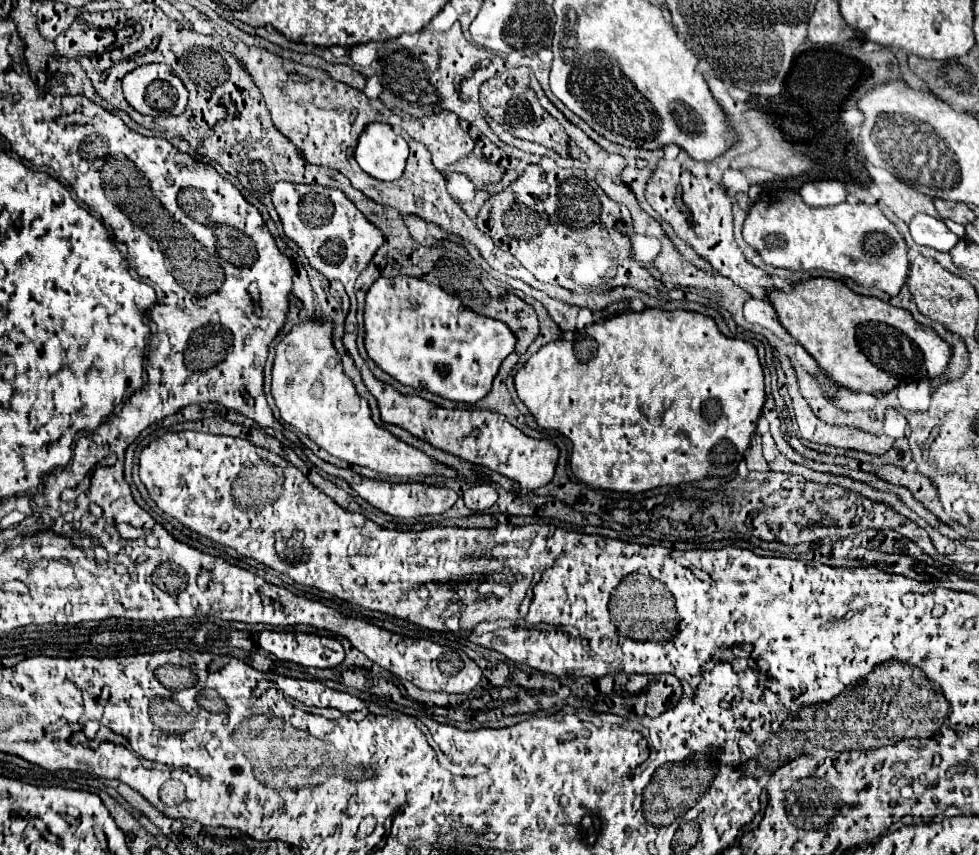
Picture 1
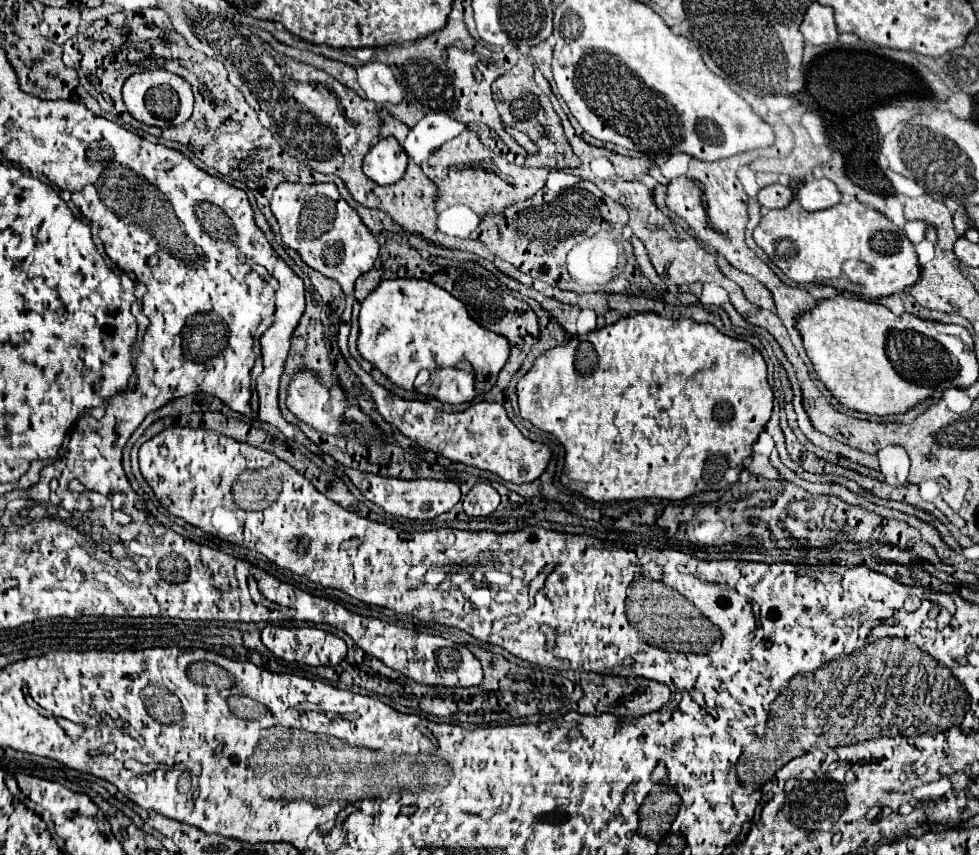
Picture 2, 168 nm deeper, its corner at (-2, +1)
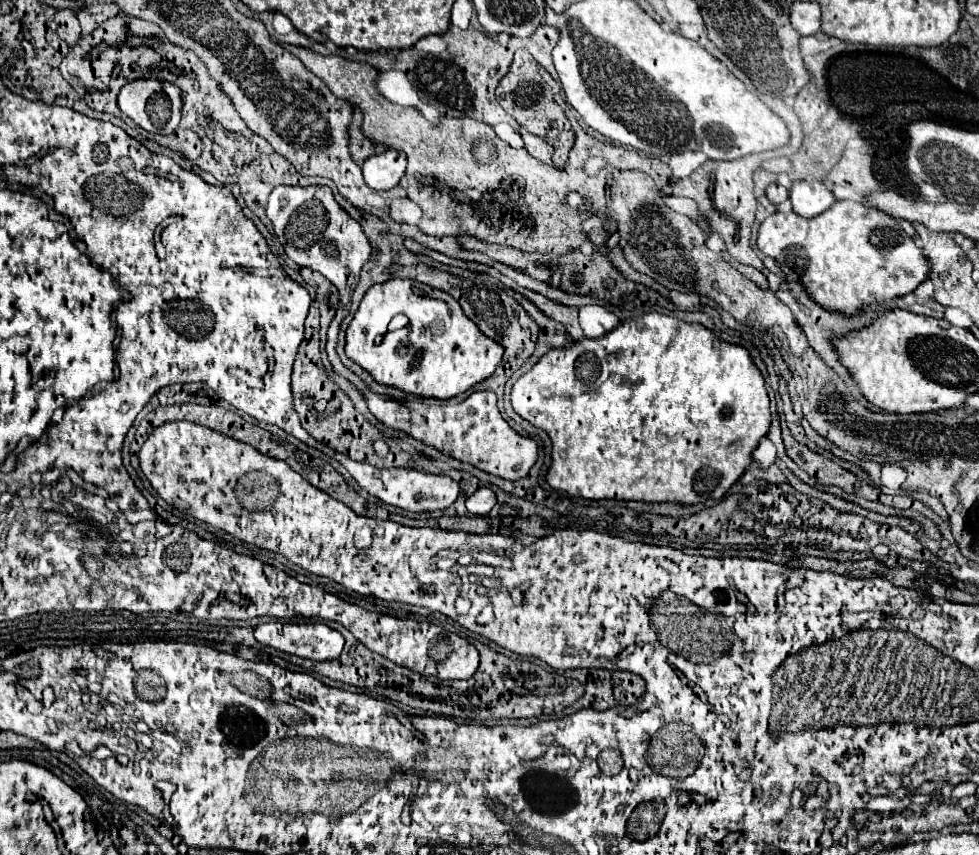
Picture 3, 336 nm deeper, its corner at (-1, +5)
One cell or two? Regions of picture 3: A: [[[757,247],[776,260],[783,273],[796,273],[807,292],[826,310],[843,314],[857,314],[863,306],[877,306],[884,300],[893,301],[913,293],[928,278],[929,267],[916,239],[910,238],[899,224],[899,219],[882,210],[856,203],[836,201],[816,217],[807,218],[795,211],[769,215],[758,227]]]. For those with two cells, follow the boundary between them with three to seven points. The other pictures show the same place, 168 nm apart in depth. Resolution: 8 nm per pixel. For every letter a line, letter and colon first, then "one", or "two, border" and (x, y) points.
A: one

